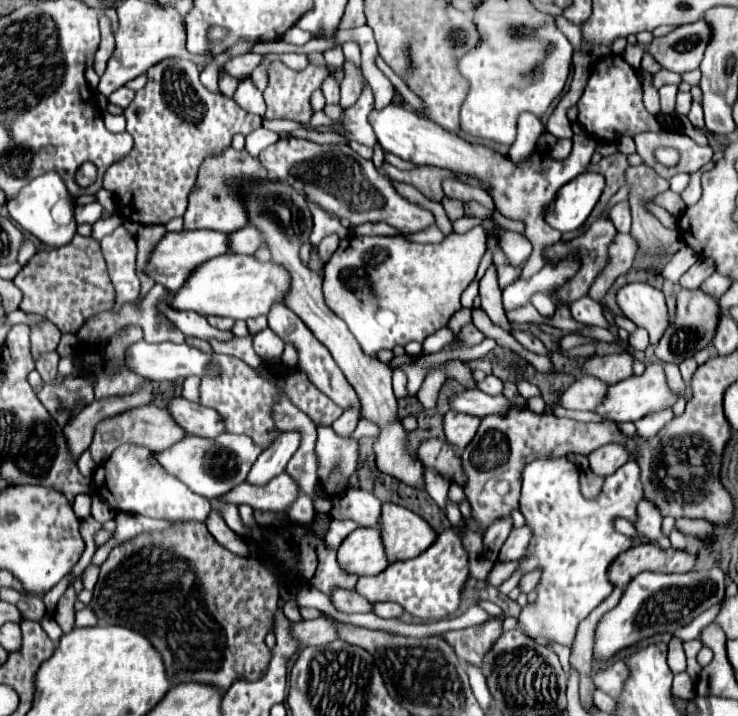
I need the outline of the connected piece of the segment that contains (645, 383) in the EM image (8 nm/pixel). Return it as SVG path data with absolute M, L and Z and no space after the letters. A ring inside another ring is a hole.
M652 362L646 366L646 372L642 376L630 376L614 386L608 386L606 400L602 400L602 404L594 412L600 414L604 420L612 420L612 422L636 422L650 412L672 406L674 400L676 400L676 396L670 392L670 388L666 384L662 364Z

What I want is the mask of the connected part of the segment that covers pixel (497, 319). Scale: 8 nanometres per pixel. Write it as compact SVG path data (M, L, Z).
M494 266L488 268L484 278L479 282L479 294L481 297L481 307L493 323L503 328L505 331L511 331L512 325L505 316L502 304L502 290L496 284L496 270Z

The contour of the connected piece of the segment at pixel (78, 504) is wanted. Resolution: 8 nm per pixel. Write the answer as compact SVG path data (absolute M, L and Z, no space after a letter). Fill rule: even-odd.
M78 494L74 498L74 512L78 518L88 518L90 516L90 504L92 504L92 496L90 494Z

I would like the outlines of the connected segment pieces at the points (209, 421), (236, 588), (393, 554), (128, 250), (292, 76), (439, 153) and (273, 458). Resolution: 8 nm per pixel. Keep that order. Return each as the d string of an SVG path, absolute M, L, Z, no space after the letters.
M172 396L166 402L166 408L174 422L182 426L186 434L196 434L202 438L214 438L224 432L224 422L218 412L212 408L194 404L182 396Z
M184 522L174 530L144 532L112 548L100 566L100 578L92 594L90 608L100 624L130 628L154 644L154 650L166 664L166 676L172 686L200 682L226 692L238 676L256 680L266 672L266 664L270 664L270 650L264 638L274 630L278 580L272 570L256 558L244 558L220 546L204 522Z
M384 504L380 516L380 532L390 564L394 560L408 560L422 554L434 540L436 532L408 508Z
M120 226L110 236L102 238L100 244L110 280L116 288L116 312L120 304L134 302L140 296L140 280L136 274L136 238Z
M270 62L268 66L268 88L264 90L264 100L266 100L266 114L264 118L272 120L272 118L288 118L288 120L296 120L302 124L308 124L310 116L312 116L312 108L310 108L310 96L314 90L320 88L322 80L328 76L328 72L324 68L316 68L316 66L306 66L304 70L296 72L290 70L288 66L284 66L282 62Z
M394 104L386 106L384 110L372 110L368 120L384 150L388 150L412 164L428 164L428 166L436 166L436 168L444 168L444 170L452 170L452 172L462 172L462 174L478 180L482 186L486 186L488 194L492 196L492 200L496 204L496 210L502 216L512 218L512 220L522 220L528 224L524 234L532 242L534 252L530 254L530 258L526 260L526 264L520 272L522 280L528 280L530 276L534 276L534 272L538 272L544 266L542 248L550 246L562 238L562 234L558 230L552 230L544 220L548 204L554 200L556 192L566 182L576 178L578 172L586 172L590 158L596 150L594 138L578 134L578 136L574 136L574 146L572 146L570 156L564 160L554 160L546 146L536 146L520 164L514 164L510 160L510 156L500 154L494 148L488 148L484 144L466 142L460 136L440 128L438 124L434 124L426 118L420 118L416 112L398 108Z
M284 432L268 450L264 450L258 460L254 462L252 470L248 472L248 484L268 484L274 476L282 474L286 470L288 460L300 446L300 434L298 432Z

